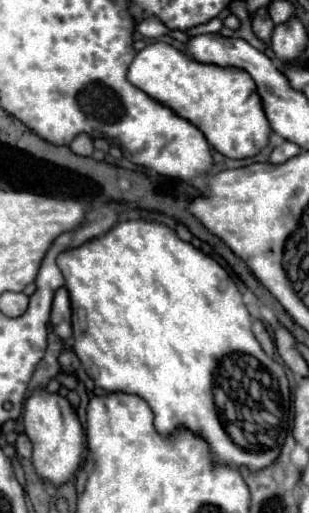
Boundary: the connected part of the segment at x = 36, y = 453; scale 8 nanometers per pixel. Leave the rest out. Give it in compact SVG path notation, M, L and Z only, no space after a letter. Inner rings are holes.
M41 387L33 389L25 401L23 429L33 443L33 467L37 475L51 481L55 487L67 483L67 479L79 469L83 451L83 427L69 399L61 393L49 393Z

